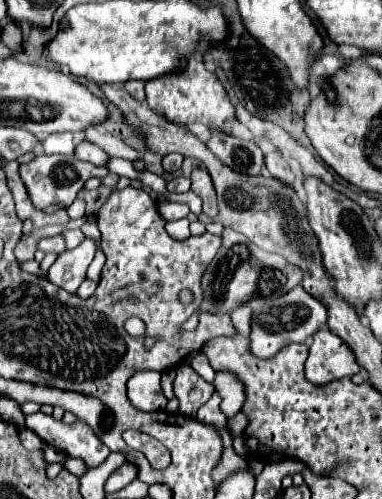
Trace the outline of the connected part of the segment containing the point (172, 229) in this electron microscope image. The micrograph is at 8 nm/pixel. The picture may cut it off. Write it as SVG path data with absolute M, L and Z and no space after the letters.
M180 219L180 221L172 221L172 223L166 223L166 231L172 239L178 239L178 241L184 241L190 237L190 229L188 229L188 219Z

